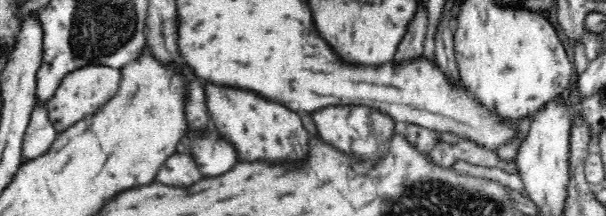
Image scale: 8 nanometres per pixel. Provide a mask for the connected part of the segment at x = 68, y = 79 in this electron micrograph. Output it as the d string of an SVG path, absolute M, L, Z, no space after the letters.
M89 65L65 75L61 80L61 85L56 89L54 97L46 106L49 121L53 124L55 131L61 133L65 129L69 129L73 123L99 111L117 93L119 83L121 83L121 70L107 65Z

